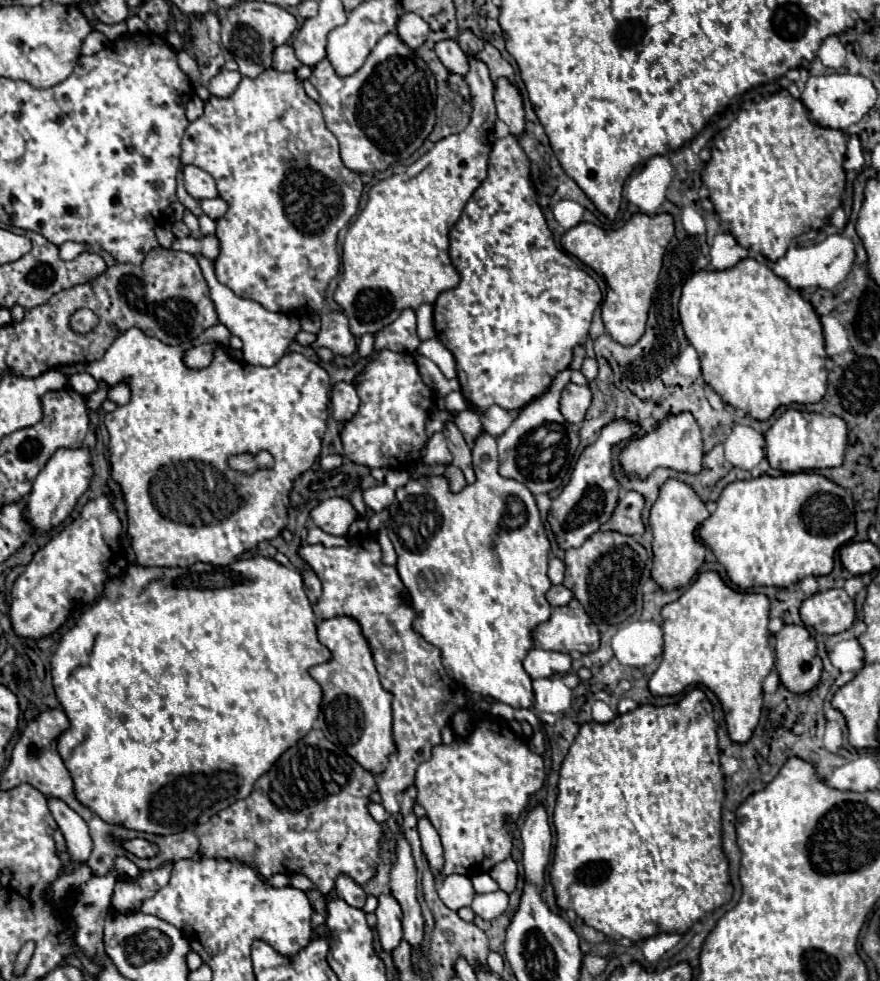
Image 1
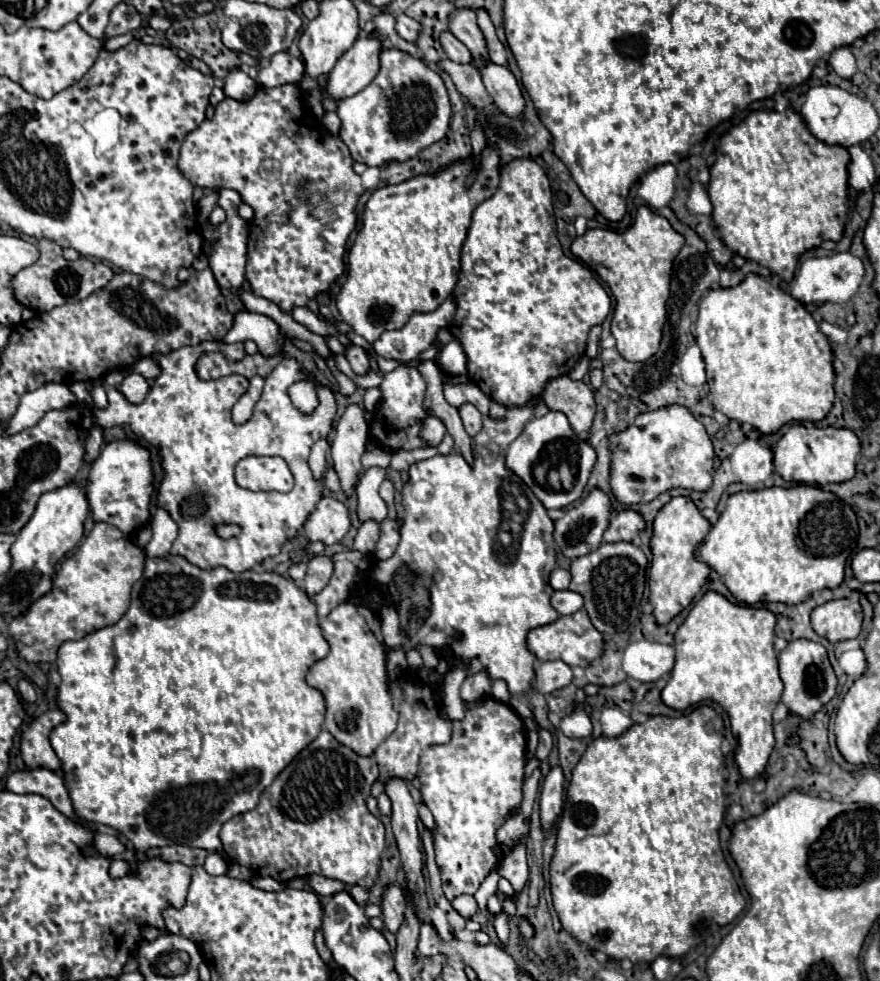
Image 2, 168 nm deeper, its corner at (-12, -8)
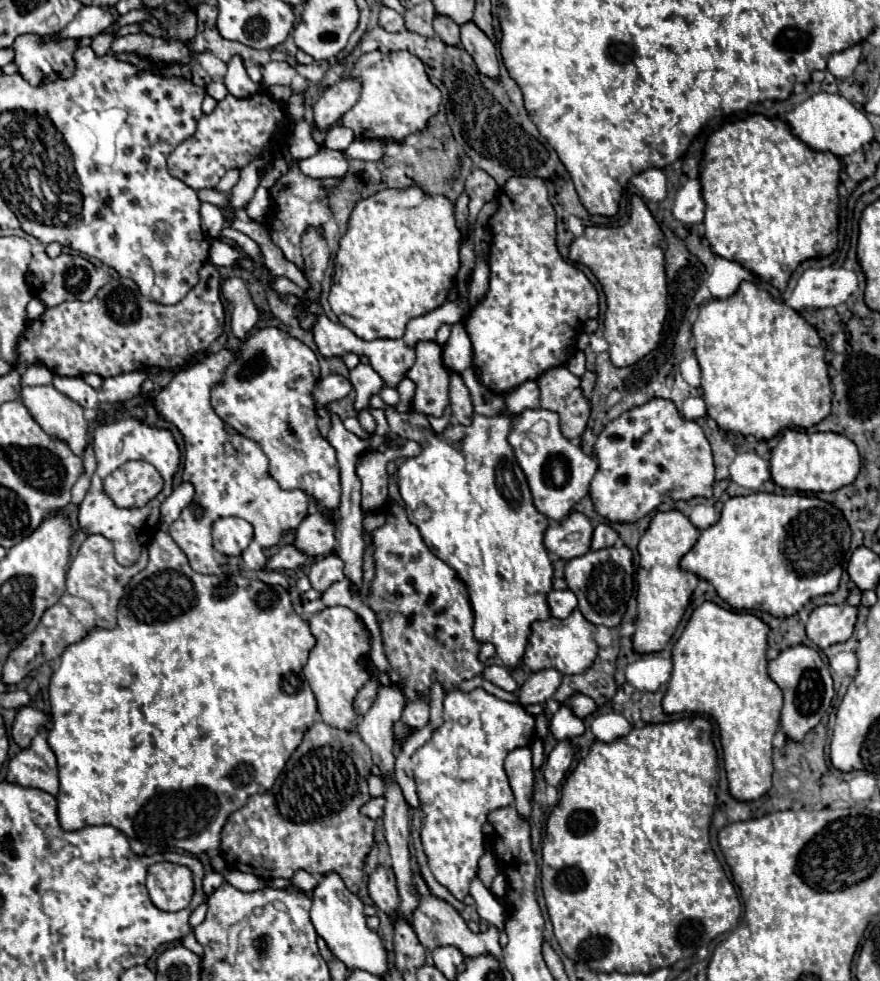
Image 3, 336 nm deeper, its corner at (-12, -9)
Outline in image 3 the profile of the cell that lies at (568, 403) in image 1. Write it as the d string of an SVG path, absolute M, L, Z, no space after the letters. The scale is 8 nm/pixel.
M567 367L549 369L537 379L541 389L541 409L555 411L561 419L561 431L567 439L581 437L589 421L589 399L581 393L579 377Z

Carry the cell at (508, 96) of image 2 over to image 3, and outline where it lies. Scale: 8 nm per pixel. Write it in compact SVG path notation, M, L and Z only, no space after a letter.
M473 21L461 27L461 43L465 51L473 57L477 69L481 69L485 77L493 77L493 81L497 81L499 79L497 49Z

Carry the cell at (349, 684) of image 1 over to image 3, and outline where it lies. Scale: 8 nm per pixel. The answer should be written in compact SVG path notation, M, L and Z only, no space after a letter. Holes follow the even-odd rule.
M327 607L309 621L311 633L317 637L315 647L309 653L309 661L303 667L303 673L311 685L311 691L317 697L321 721L347 733L357 731L357 711L355 695L371 679L375 665L369 661L371 653L371 633L367 631L363 619L347 607ZM365 659L365 665L361 661Z

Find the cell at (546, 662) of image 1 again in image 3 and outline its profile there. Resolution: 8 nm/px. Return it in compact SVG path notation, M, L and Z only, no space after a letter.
M557 669L535 671L521 687L521 703L545 703L561 685L561 673Z

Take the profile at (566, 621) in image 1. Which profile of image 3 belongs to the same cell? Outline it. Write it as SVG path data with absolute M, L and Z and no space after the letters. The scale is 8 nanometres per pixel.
M575 609L567 619L555 619L549 617L545 621L535 621L531 625L531 635L527 639L527 649L523 655L523 663L531 667L531 671L541 671L547 667L557 669L563 675L583 673L593 665L593 657L597 657L597 643L595 643L595 631L597 627L581 615L579 609Z

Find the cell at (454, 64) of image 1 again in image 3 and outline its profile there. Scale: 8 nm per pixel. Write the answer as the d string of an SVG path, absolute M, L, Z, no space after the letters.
M437 15L435 21L433 21L433 27L435 27L437 37L439 37L445 45L459 45L459 43L461 43L461 39L459 39L459 27L457 27L449 17Z

